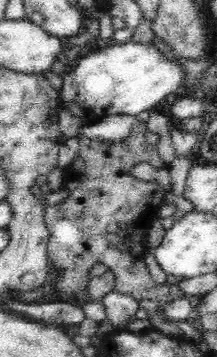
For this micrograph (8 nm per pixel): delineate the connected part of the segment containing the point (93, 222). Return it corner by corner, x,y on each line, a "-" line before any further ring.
137,121
133,124
132,128
133,132
129,134
129,137
127,139
124,139
123,141
104,141
103,139
88,139
88,138
80,138
80,149
76,156
76,159
66,168
63,170
63,182
62,187
68,188
66,189
66,193
64,195
64,198
56,204
45,206
44,212
43,212
43,219
45,222
45,225
47,226
47,229
49,230
49,243
47,244
47,258
48,258
48,265
50,265
50,280
48,282
44,282
44,286
42,287
42,290
48,289
52,290
54,292
55,299
64,299
65,297
68,298
68,300
74,300
76,296
80,296
82,292
87,288
88,282
92,276
90,276
90,272
96,264
101,264
102,266
105,266
105,268
110,271
114,275
114,286
115,290
122,294
130,294
132,297
134,297
134,300
140,301
142,300
154,300
156,304
164,304
168,302
172,302
172,300
176,300
178,298
187,298
190,299
192,307
195,308
195,303
199,302
199,298
197,297
190,297
184,295
180,289
174,285
169,285
168,283
156,283
154,279
152,279
152,275
150,275
150,271
146,268
145,262
144,262
144,256
145,256
145,242
144,238
147,235
147,230
150,228
150,224
152,224
152,221
156,218
158,209
161,207
162,204
166,202
166,192
164,190
164,187
162,185
158,184
156,181
143,181
142,179
138,179
136,176
132,175
132,169
142,163
148,163
152,168
155,168
156,170
160,170
166,165
161,160
158,153
156,153
156,145
151,145
146,141
146,135
148,128
146,127
145,123
142,123
140,121

